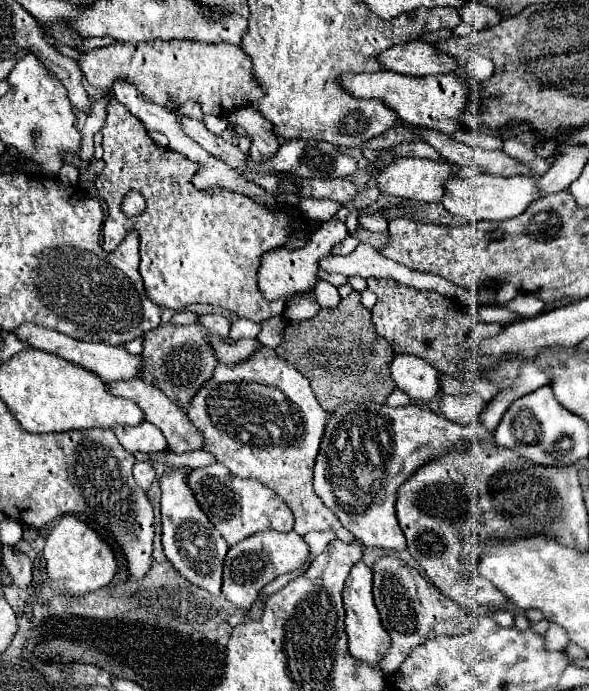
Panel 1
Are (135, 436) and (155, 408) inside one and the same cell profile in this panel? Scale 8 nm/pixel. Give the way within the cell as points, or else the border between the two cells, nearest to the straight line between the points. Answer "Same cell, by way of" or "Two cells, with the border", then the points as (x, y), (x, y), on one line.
Two cells, with the border (145, 420), (149, 421), (150, 423), (153, 423), (156, 427), (158, 427), (158, 429), (160, 429), (160, 431), (162, 431), (168, 444), (168, 450)

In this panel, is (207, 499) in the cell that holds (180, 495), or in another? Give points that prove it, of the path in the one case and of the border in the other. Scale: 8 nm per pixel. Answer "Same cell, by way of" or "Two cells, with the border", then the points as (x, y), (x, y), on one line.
Two cells, with the border (191, 470), (188, 473), (186, 483), (190, 487), (191, 492), (194, 492), (199, 508), (208, 516), (210, 523), (222, 534), (229, 547)

